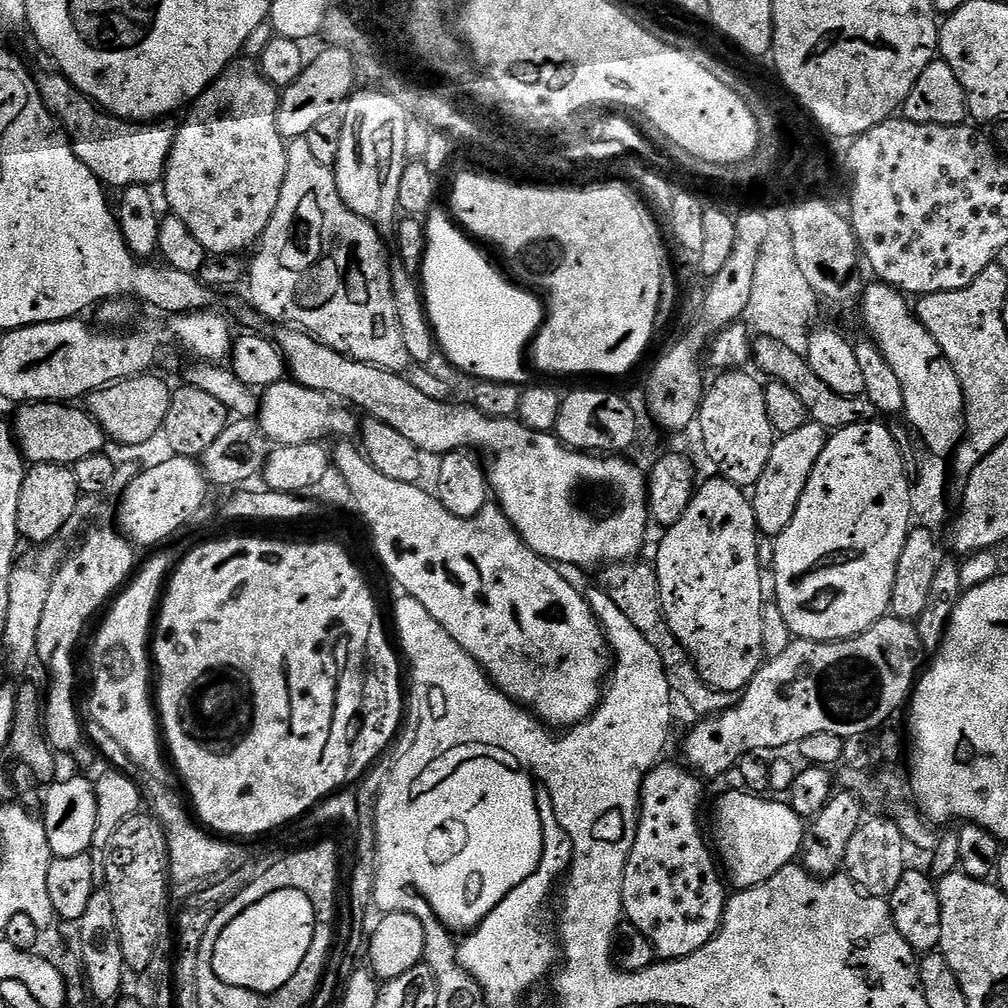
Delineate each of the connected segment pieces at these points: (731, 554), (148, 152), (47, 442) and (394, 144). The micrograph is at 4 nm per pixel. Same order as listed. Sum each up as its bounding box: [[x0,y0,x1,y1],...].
[[654,478,766,694],[38,72,176,190],[14,402,106,466],[334,90,410,233]]

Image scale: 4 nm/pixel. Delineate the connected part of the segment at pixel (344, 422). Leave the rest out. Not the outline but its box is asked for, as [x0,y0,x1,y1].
[258,378,358,447]

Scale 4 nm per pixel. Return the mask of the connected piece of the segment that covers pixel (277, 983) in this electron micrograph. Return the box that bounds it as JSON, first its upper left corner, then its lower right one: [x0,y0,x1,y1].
[213,890,316,994]

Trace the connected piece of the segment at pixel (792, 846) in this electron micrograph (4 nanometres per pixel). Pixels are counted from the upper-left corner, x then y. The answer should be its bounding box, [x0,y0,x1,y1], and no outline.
[716,792,805,890]

